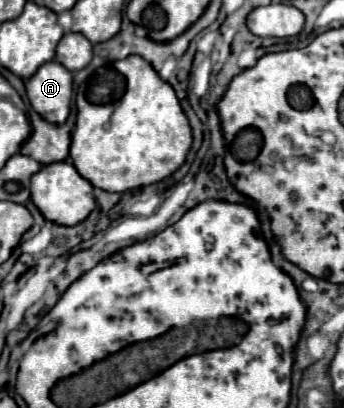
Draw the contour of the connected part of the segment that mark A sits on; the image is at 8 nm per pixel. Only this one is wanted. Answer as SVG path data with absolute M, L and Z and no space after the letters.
M45 62L27 82L27 98L37 114L53 124L63 124L69 116L73 74L59 62Z

